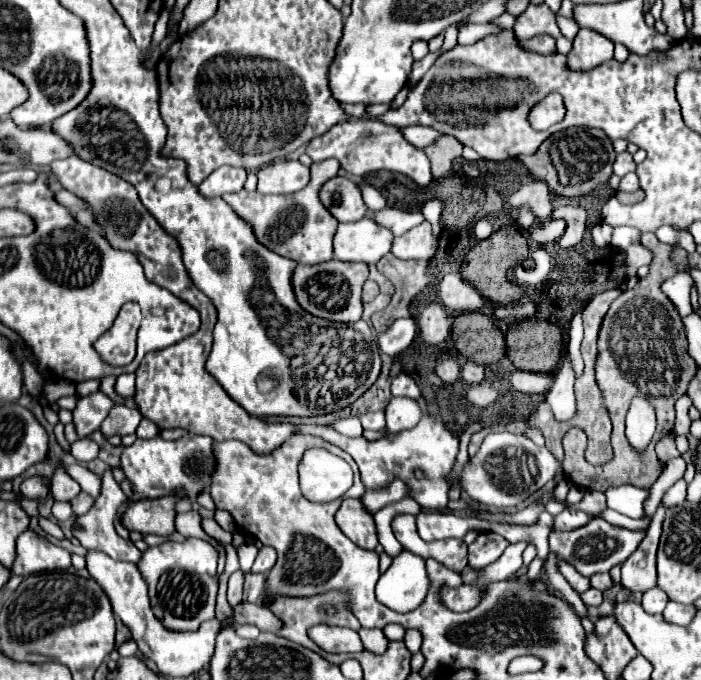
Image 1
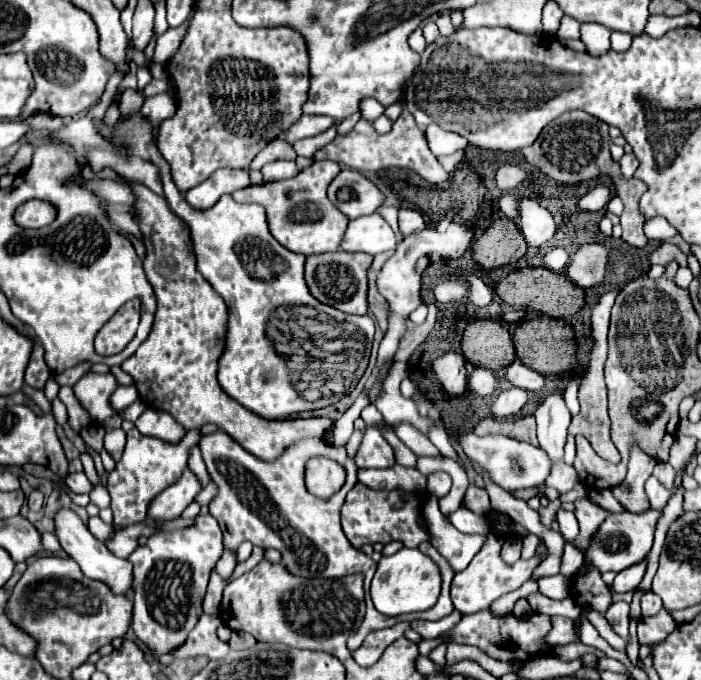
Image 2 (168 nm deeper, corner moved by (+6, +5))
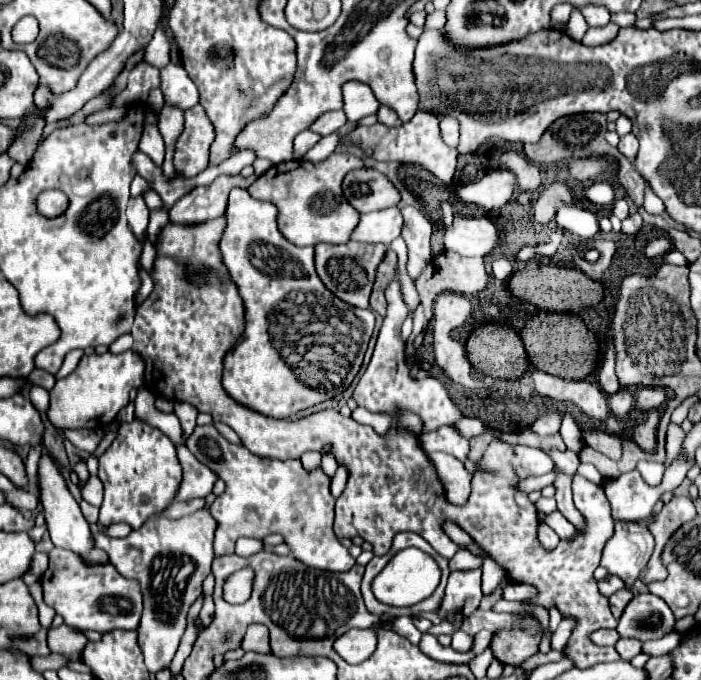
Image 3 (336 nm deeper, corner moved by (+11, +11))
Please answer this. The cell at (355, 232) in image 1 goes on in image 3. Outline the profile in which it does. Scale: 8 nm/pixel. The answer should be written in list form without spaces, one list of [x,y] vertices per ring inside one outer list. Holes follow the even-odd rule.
[[[397,207],[373,211],[373,213],[361,213],[361,221],[357,229],[351,233],[351,239],[363,243],[389,245],[395,237],[401,235],[401,225],[403,225],[403,217]]]

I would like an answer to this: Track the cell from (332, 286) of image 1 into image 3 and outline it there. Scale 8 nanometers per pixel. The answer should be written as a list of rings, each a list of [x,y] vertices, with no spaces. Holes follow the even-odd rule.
[[[319,243],[315,247],[315,269],[317,275],[321,277],[321,281],[325,283],[325,287],[339,297],[341,301],[359,307],[359,309],[367,309],[369,307],[369,293],[375,281],[375,269],[379,265],[379,261],[383,259],[387,251],[387,245],[375,245],[375,243],[343,243],[343,245],[331,245],[331,243]]]

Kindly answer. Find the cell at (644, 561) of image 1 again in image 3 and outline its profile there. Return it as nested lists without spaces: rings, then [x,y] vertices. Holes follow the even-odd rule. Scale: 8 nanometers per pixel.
[[[609,575],[609,577],[605,577],[605,579],[599,581],[599,591],[601,591],[605,597],[613,595],[615,591],[619,591],[619,589],[623,589],[623,587],[625,587],[625,583],[621,581],[621,577]]]

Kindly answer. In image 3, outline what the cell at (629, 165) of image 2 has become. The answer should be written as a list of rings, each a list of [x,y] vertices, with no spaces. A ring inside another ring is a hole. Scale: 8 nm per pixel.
[[[633,133],[625,135],[625,137],[619,141],[619,151],[621,151],[629,161],[635,159],[635,155],[637,155],[637,147],[639,147],[639,143],[637,143],[637,137],[635,137]]]

